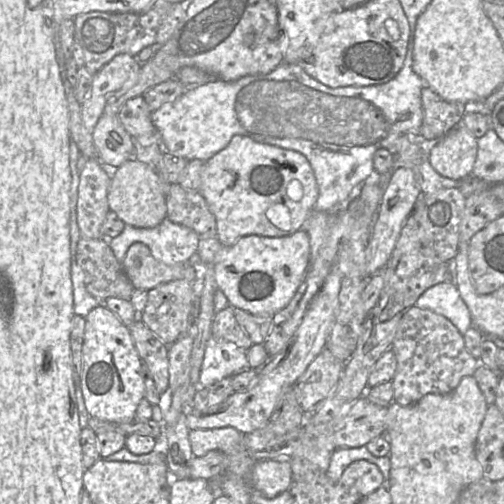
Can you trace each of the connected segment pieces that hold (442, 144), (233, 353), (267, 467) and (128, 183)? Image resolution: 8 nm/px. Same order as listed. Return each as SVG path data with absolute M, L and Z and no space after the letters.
M459 123L440 140L429 145L429 162L440 176L460 181L471 174L477 151L477 138Z
M211 338L201 365L200 385L206 387L215 384L248 367L246 348Z
M263 460L249 472L249 484L266 498L272 499L288 491L293 484L289 460Z
M128 159L111 178L108 190L110 211L126 224L136 228L153 228L159 225L167 214L167 194L169 186L149 165L135 159Z

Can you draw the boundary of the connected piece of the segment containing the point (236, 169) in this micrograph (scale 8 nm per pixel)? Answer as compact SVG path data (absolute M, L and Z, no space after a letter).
M234 136L229 144L207 160L201 171L199 192L216 220L216 237L225 246L240 238L257 235L282 237L294 234L314 211L319 189L307 158L299 152L261 144L244 136Z

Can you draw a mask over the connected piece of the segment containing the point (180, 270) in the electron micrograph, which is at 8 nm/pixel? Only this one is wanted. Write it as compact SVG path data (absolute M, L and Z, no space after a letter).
M133 243L127 250L122 267L136 289L150 290L160 284L185 279L197 279L195 262L169 266L156 260L149 248L141 243Z

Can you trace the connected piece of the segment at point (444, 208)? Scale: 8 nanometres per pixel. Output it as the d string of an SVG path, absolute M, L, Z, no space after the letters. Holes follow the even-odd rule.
M443 187L419 197L401 230L391 259L382 272L383 289L379 303L372 309L377 321L386 321L397 314L403 314L415 306L425 290L438 283L453 280L453 264L448 262L452 261L457 253L465 198L458 188ZM382 310L383 313L379 316L378 313Z

